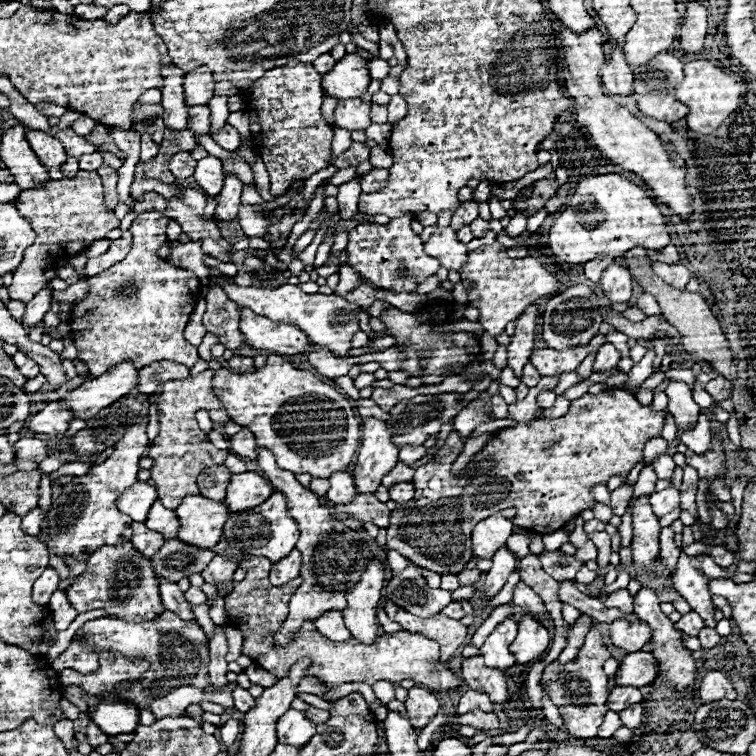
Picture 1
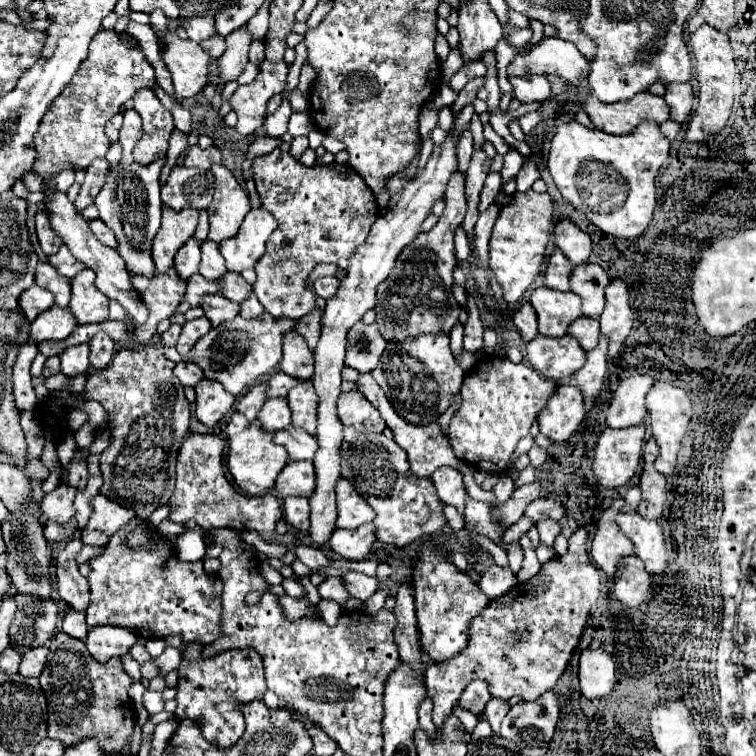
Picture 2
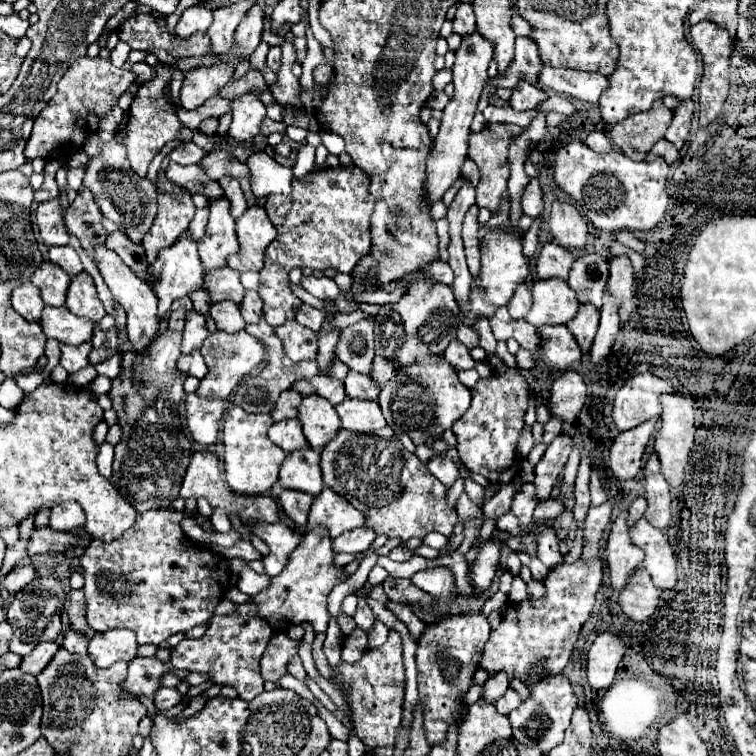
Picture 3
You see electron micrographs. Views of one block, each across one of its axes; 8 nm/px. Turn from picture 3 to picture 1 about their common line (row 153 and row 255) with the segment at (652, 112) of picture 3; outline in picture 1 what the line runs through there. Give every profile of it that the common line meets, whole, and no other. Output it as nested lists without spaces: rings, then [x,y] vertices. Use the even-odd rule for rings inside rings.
[[[632,248],[630,252],[624,254],[624,260],[626,260],[626,266],[630,270],[630,274],[640,282],[640,286],[644,288],[644,292],[652,294],[656,298],[656,302],[660,304],[662,308],[662,316],[668,320],[670,326],[674,326],[680,334],[682,334],[682,345],[684,351],[692,356],[696,356],[698,360],[704,360],[704,362],[710,362],[712,368],[716,368],[720,374],[728,376],[728,370],[736,370],[734,364],[732,364],[732,352],[730,352],[730,346],[728,346],[728,340],[724,338],[724,332],[716,320],[716,316],[712,314],[710,306],[706,304],[706,300],[702,300],[702,296],[698,292],[686,292],[686,290],[676,290],[672,288],[670,284],[666,284],[662,278],[658,278],[652,270],[652,262],[646,254],[644,248]]]

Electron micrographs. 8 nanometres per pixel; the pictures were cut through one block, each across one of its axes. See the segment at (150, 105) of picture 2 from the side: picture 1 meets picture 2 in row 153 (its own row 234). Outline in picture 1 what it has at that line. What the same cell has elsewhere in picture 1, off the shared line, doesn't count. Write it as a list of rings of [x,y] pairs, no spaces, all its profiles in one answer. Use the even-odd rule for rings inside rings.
[[[142,212],[130,226],[134,234],[134,244],[130,254],[116,262],[112,268],[90,276],[90,292],[88,296],[70,310],[70,334],[76,336],[78,358],[86,362],[92,376],[104,374],[108,368],[122,360],[134,360],[136,368],[144,368],[152,364],[152,360],[180,360],[188,368],[192,368],[200,358],[196,348],[184,340],[184,328],[194,312],[200,294],[200,280],[194,276],[192,270],[172,266],[164,258],[158,256],[158,248],[166,242],[166,226],[168,218],[160,212]]]

